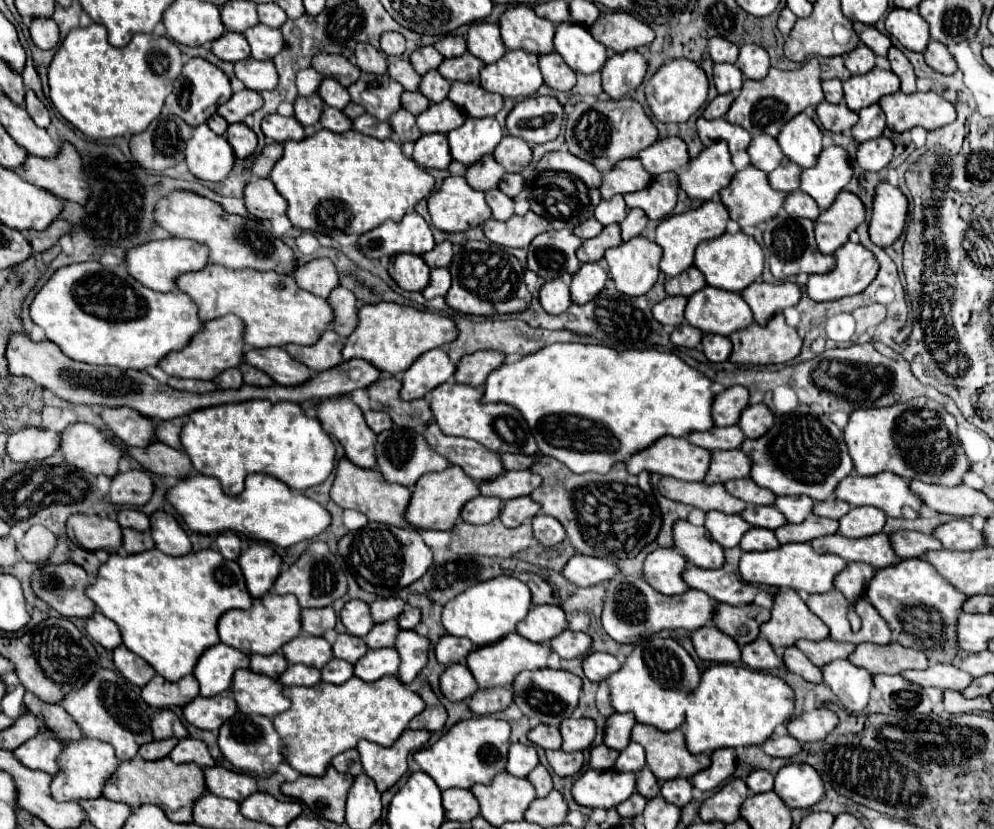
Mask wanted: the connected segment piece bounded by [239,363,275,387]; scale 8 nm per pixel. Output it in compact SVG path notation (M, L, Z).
M243 363L239 369L241 369L241 373L243 373L243 381L245 381L247 385L255 385L255 387L269 387L269 385L273 385L273 383L275 383L267 373L263 373L261 369L257 369L257 367L253 367L253 365Z

